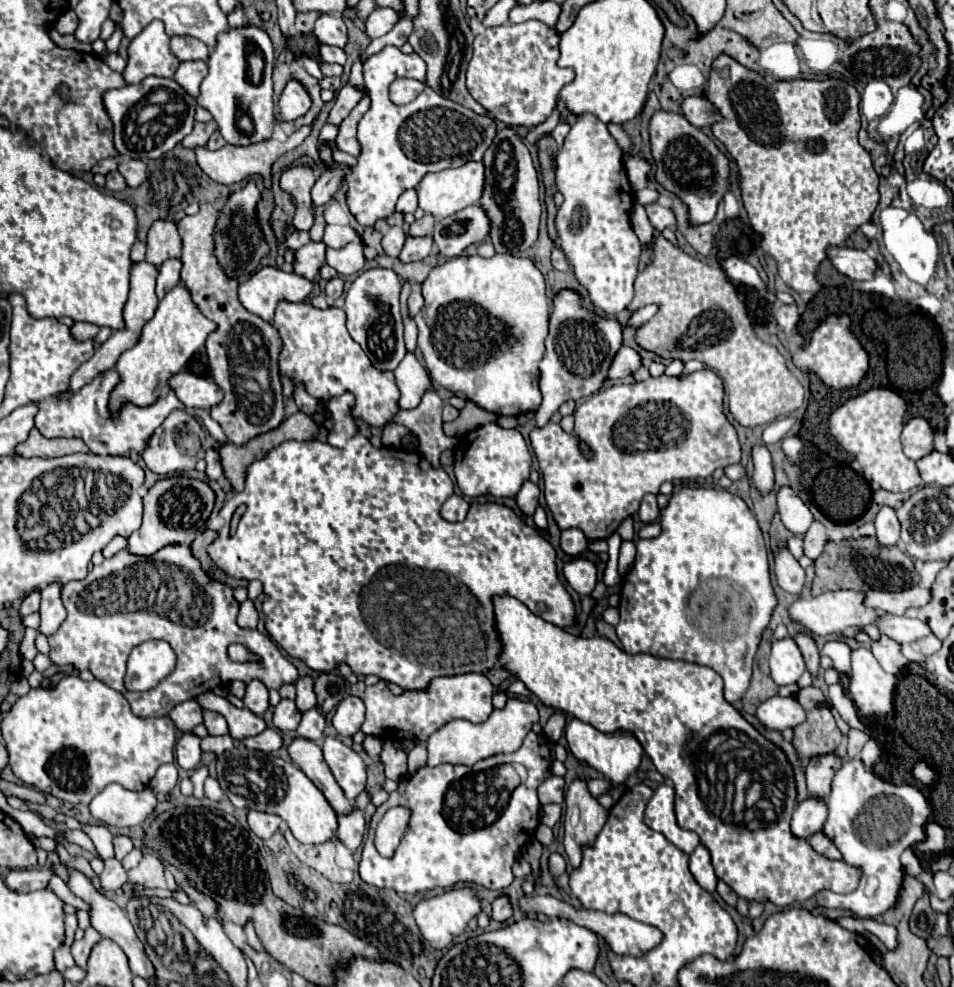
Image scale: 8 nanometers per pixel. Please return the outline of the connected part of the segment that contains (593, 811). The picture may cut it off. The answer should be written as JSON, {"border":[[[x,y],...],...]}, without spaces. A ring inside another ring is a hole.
{"border":[[[574,779],[566,789],[566,817],[564,817],[564,847],[570,865],[576,869],[582,861],[582,847],[592,843],[608,819],[598,799],[588,793],[586,779]]]}

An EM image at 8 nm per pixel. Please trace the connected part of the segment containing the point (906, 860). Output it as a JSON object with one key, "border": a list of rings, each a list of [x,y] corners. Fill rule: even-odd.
{"border":[[[906,849],[904,853],[902,853],[902,867],[904,867],[904,871],[908,873],[908,875],[912,875],[912,877],[918,877],[920,873],[922,873],[922,865],[920,865],[920,861],[918,861],[918,857],[916,857],[916,853],[912,851],[912,849]]]}

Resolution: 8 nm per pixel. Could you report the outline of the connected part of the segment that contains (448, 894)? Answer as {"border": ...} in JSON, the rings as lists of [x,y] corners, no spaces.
{"border":[[[460,887],[460,889],[448,889],[444,891],[442,895],[436,895],[436,897],[430,897],[430,899],[424,899],[420,901],[416,907],[414,907],[414,919],[420,927],[420,933],[424,935],[424,939],[434,947],[434,949],[444,949],[448,947],[468,925],[468,921],[472,917],[476,917],[482,907],[480,907],[482,899],[478,897],[478,893],[470,887]]]}

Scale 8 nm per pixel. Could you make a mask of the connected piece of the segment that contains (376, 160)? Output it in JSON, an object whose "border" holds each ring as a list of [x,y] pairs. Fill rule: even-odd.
{"border":[[[384,47],[364,61],[364,85],[370,91],[372,105],[358,123],[358,141],[362,153],[352,165],[348,181],[348,207],[362,225],[374,225],[380,217],[390,217],[400,193],[414,189],[426,173],[460,167],[468,161],[482,161],[484,151],[496,135],[496,121],[488,115],[476,115],[430,87],[408,105],[394,105],[388,97],[392,81],[408,77],[424,81],[426,63],[420,55],[404,55],[396,47]]]}

